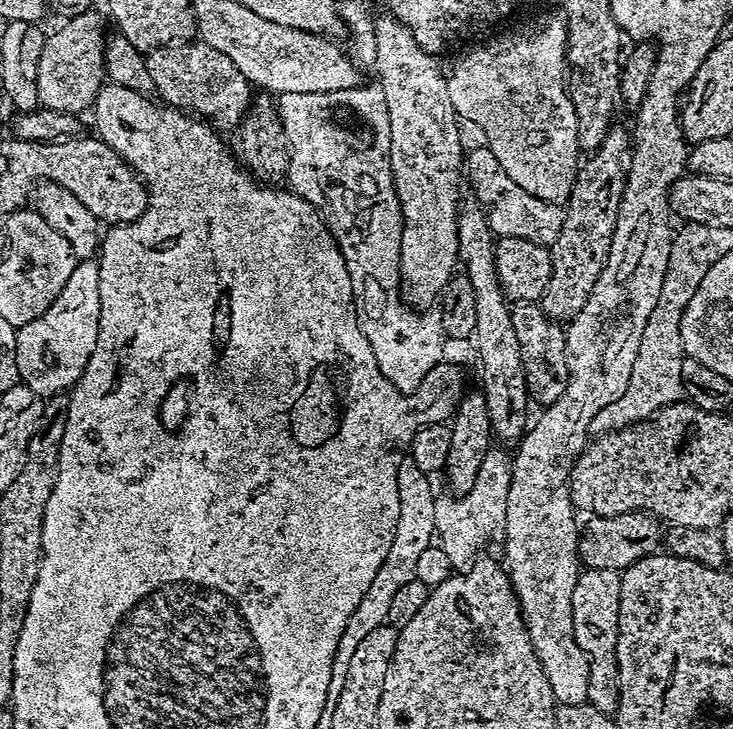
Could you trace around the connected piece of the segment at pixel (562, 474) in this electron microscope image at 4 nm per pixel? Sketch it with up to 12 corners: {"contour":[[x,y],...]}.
{"contour":[[637,118],[610,254],[566,328],[566,390],[515,445],[502,536],[559,705],[587,703],[568,478],[630,382],[685,175]]}

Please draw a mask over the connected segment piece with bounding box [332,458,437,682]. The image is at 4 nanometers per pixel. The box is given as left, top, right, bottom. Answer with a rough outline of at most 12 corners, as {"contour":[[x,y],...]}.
{"contour":[[398,464],[398,526],[374,582],[350,614],[332,679],[350,671],[366,634],[388,623],[390,602],[416,579],[436,530],[429,473]]}

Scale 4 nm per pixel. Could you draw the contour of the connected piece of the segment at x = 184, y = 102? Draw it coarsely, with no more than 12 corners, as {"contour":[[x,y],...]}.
{"contour":[[195,39],[147,53],[155,93],[217,130],[236,128],[254,88]]}

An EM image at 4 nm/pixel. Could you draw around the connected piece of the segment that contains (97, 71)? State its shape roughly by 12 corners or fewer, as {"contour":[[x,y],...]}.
{"contour":[[91,11],[71,17],[76,37],[43,53],[37,98],[77,114],[102,83],[102,44]]}

